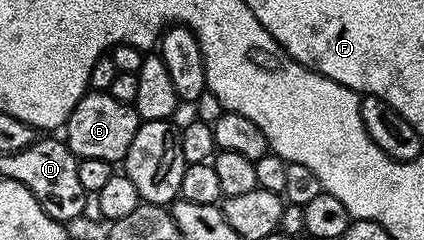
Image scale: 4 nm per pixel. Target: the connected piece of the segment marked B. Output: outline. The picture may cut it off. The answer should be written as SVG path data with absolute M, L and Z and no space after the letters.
M113 92L85 93L65 121L63 140L78 159L107 160L117 164L127 156L127 148L131 148L131 140L135 140L135 132L142 121L128 101L120 102L115 95Z

